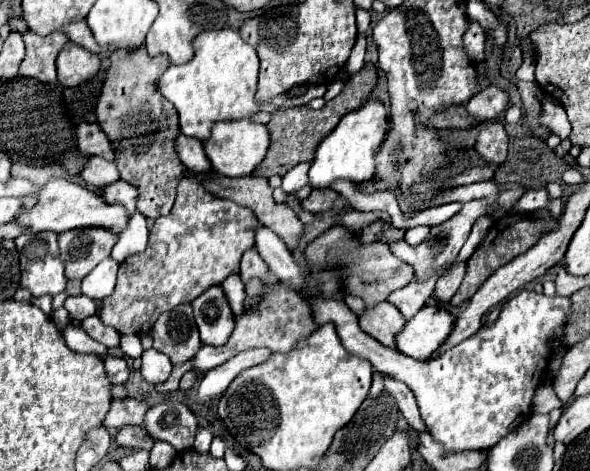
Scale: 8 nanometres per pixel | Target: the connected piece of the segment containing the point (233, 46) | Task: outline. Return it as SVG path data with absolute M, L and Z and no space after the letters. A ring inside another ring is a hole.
M219 29L219 31L205 31L193 39L193 59L183 65L169 65L159 79L161 95L171 101L179 113L179 129L183 135L197 137L205 141L209 137L211 125L215 121L233 121L253 115L255 111L275 111L279 107L293 107L306 105L314 98L323 97L326 85L309 85L306 93L300 97L279 95L271 103L259 105L255 103L253 95L257 89L257 73L259 73L259 59L255 47L243 41L239 31L235 29Z

